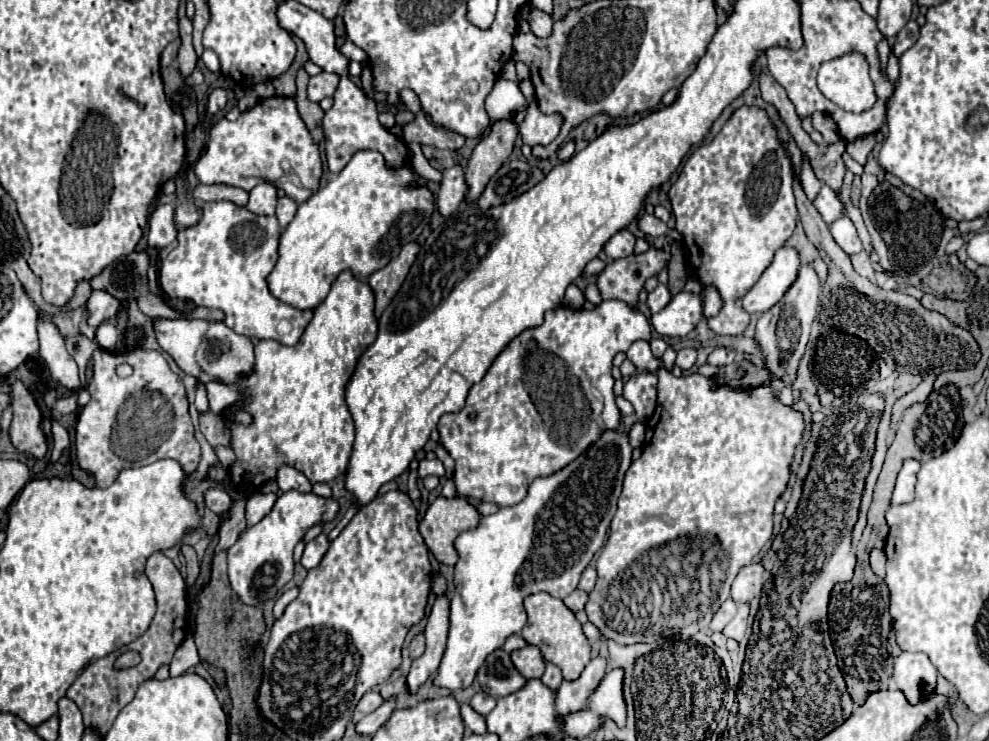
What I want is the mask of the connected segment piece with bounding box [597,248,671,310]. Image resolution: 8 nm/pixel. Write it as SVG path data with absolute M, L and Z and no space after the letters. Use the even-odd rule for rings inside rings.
M649 248L643 254L631 254L609 262L597 278L603 300L619 298L637 310L639 292L643 290L645 280L657 276L667 266L667 260L671 260L669 252Z

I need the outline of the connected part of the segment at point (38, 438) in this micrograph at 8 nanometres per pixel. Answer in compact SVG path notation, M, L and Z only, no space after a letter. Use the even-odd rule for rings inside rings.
M13 382L13 390L7 396L7 404L13 404L13 422L11 422L11 442L25 454L43 458L47 454L47 438L41 430L41 412L23 386L23 382Z

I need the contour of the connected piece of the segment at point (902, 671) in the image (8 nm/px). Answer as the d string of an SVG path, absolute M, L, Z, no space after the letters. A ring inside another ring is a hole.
M901 652L895 658L893 682L907 696L911 704L917 704L921 700L919 682L927 682L931 688L935 688L935 680L937 680L937 668L931 664L927 654Z

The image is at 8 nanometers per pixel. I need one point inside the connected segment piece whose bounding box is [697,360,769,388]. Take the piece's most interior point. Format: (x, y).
(743, 374)

